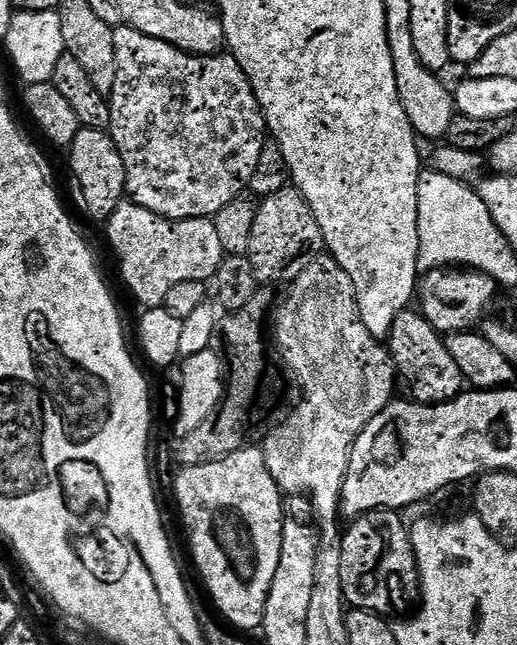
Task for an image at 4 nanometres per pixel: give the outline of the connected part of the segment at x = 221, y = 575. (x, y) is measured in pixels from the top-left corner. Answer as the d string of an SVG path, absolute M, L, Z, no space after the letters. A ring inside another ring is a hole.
M244 450L232 452L218 460L210 461L208 464L194 465L192 467L181 467L176 473L176 498L174 498L174 508L184 508L184 520L188 520L187 532L192 532L192 545L187 548L196 548L196 559L200 560L200 568L204 568L204 575L208 576L208 582L202 586L203 591L212 588L216 592L216 600L220 600L220 608L224 608L221 617L229 621L232 612L236 612L236 617L243 621L250 612L248 602L248 591L250 590L251 578L247 580L236 580L236 572L232 572L232 560L224 556L224 548L220 548L220 532L216 532L216 520L208 516L208 512L220 512L220 508L240 508L244 516L248 516L248 523L245 525L251 533L251 543L257 541L269 541L275 545L283 534L283 522L281 519L280 499L282 493L275 487L268 473L264 471L259 459L251 460Z

